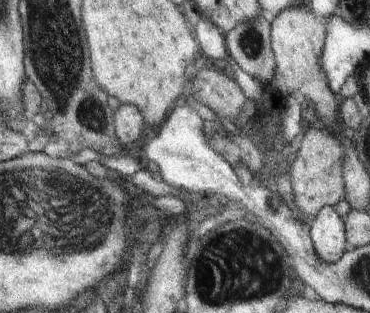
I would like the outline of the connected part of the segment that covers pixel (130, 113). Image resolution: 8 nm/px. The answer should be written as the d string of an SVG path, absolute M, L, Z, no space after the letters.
M122 104L113 118L115 135L123 148L129 148L148 135L148 128L140 111L131 104Z

